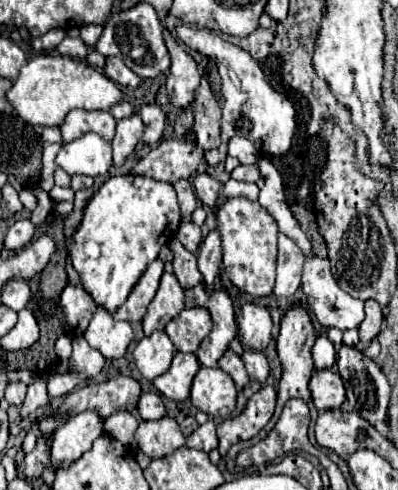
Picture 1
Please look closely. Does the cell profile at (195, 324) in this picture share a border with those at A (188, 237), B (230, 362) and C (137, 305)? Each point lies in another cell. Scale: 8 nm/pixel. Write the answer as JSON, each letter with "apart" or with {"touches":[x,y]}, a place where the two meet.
{"A":"apart","B":"apart","C":"apart"}

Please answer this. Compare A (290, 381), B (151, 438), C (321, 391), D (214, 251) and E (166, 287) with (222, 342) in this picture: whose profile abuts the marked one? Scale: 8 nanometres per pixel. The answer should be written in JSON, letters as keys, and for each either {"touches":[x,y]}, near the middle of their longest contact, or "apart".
{"A":"apart","B":"apart","C":"apart","D":{"touches":[207,285]},"E":{"touches":[184,297]}}

